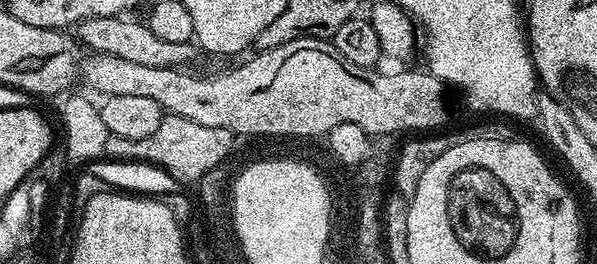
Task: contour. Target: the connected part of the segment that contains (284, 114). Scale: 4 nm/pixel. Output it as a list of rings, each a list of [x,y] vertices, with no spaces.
[[[304,36],[303,38],[295,38],[291,42],[283,42],[283,46],[275,46],[271,50],[267,50],[266,52],[257,52],[253,54],[253,57],[250,60],[242,59],[240,62],[242,64],[237,64],[234,68],[229,68],[226,72],[221,73],[219,76],[211,76],[207,80],[196,80],[195,77],[192,76],[191,73],[187,72],[189,70],[182,70],[180,67],[174,68],[164,68],[163,66],[143,66],[142,63],[134,63],[129,61],[128,59],[113,57],[109,53],[99,53],[94,52],[92,54],[87,55],[88,57],[85,60],[82,59],[79,64],[79,76],[80,79],[83,81],[85,79],[85,84],[87,87],[90,88],[88,91],[90,93],[98,92],[98,97],[104,98],[106,96],[118,96],[119,94],[127,94],[128,96],[135,96],[135,97],[142,97],[142,98],[151,98],[154,102],[159,102],[159,106],[164,112],[170,116],[178,116],[179,118],[191,118],[191,122],[199,122],[199,126],[219,126],[220,128],[225,128],[228,132],[233,133],[234,137],[241,138],[241,136],[321,136],[321,138],[328,137],[329,132],[335,126],[339,126],[343,122],[351,122],[355,126],[363,126],[363,130],[368,132],[370,137],[376,138],[379,136],[392,136],[394,134],[400,134],[399,132],[409,132],[405,134],[421,134],[424,133],[426,130],[437,130],[441,123],[444,122],[445,119],[448,118],[449,112],[445,109],[445,92],[447,93],[446,85],[441,83],[439,78],[435,78],[428,72],[427,70],[420,70],[421,72],[381,72],[382,70],[374,70],[372,68],[360,68],[359,66],[355,66],[354,64],[349,64],[341,57],[341,55],[337,52],[337,47],[333,45],[328,39],[320,40],[319,38],[315,38],[314,36]]]

